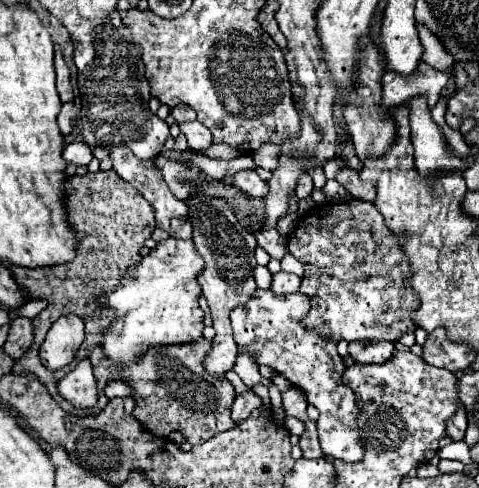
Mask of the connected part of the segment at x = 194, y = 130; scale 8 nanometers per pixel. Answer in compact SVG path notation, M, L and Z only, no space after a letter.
M190 121L190 123L180 123L180 131L188 139L190 149L208 149L212 145L212 133L208 127L200 125L200 121Z

